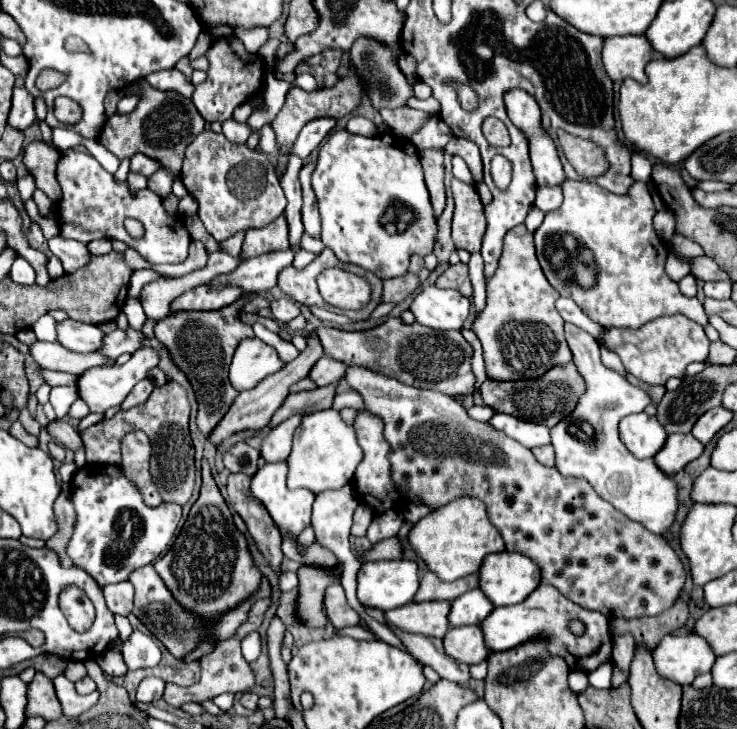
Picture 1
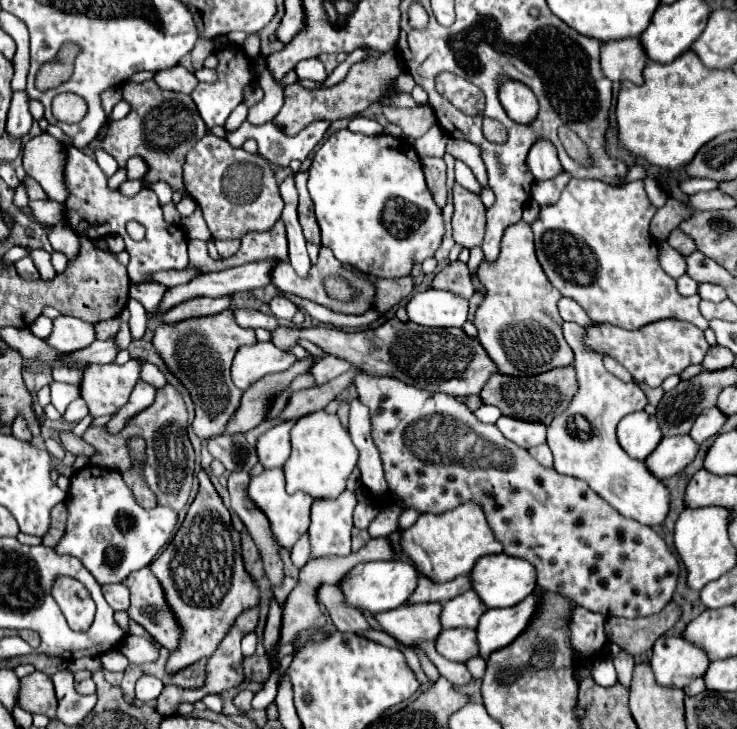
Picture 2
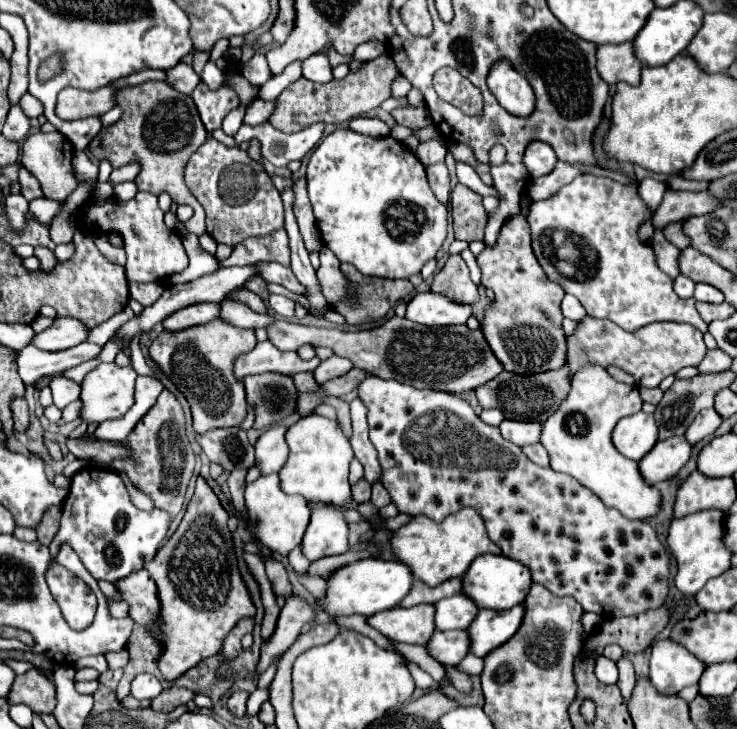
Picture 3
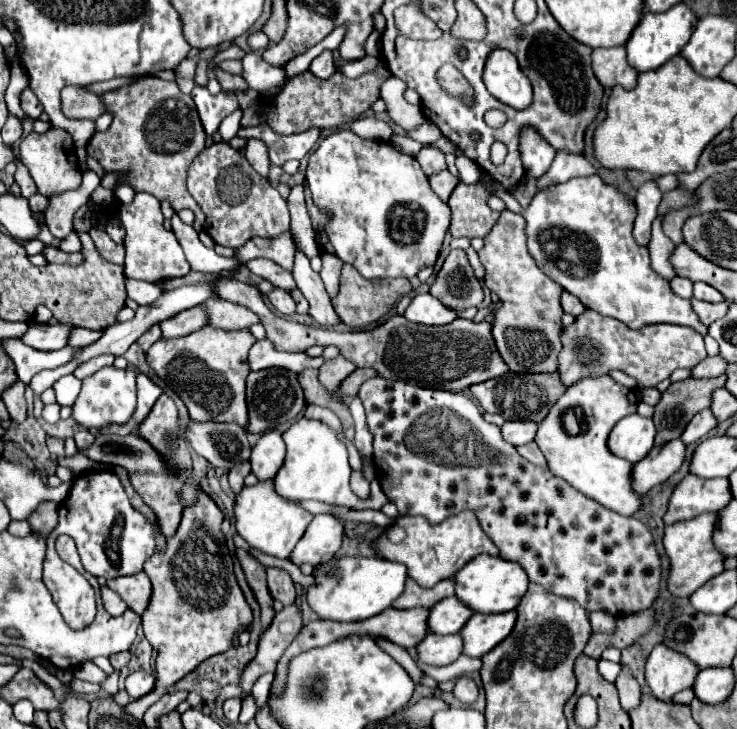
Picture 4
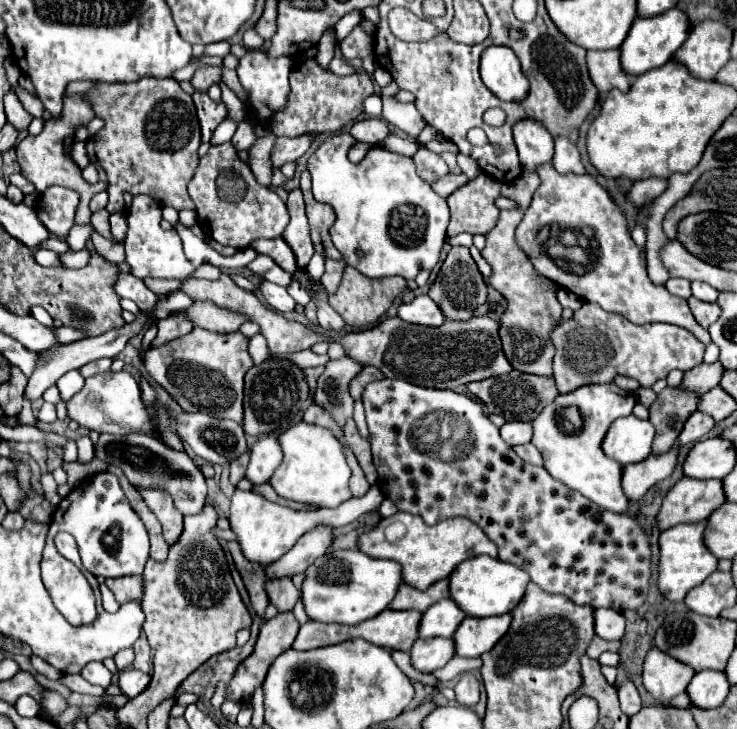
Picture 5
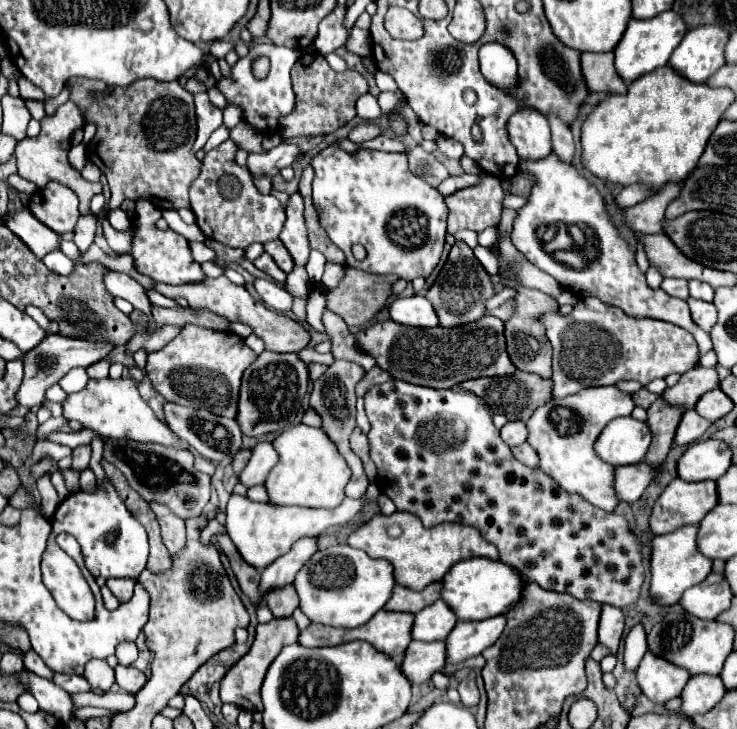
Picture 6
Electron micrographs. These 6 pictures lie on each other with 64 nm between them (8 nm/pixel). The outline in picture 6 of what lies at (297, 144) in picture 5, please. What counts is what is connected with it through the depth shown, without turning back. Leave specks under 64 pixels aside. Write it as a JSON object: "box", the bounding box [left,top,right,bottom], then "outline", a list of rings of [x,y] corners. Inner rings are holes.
{"box":[248,142,300,176],"outline":[[[280,142],[268,154],[250,154],[248,168],[254,176],[260,176],[260,174],[276,176],[284,166],[292,166],[298,154],[300,154],[300,148],[296,144]]]}

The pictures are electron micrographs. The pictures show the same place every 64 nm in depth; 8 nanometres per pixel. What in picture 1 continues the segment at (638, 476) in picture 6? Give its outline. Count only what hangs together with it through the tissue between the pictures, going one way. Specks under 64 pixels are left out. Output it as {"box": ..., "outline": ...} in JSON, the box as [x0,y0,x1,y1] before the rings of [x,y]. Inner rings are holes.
{"box":[656,434,704,474],"outline":[[[670,434],[664,448],[656,454],[656,464],[668,474],[676,474],[688,462],[696,460],[704,452],[704,444],[698,442],[692,434]]]}

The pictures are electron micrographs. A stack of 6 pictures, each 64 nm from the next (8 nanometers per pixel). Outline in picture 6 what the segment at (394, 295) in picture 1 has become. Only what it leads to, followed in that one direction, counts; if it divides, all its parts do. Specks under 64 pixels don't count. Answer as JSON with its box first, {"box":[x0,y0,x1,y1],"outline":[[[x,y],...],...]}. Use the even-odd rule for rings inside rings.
{"box":[326,268,396,326],"outline":[[[356,268],[346,270],[338,288],[328,290],[326,308],[340,314],[348,326],[362,326],[386,306],[396,280],[396,276],[372,276]]]}

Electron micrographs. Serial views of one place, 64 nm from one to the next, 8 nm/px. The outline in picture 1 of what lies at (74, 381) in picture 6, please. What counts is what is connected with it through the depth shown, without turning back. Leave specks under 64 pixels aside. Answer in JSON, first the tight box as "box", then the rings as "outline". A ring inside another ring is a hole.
{"box":[50,386,78,418],"outline":[[[58,386],[58,388],[52,388],[50,392],[50,404],[54,406],[54,412],[56,418],[64,418],[72,406],[72,402],[78,400],[78,392],[74,386]]]}

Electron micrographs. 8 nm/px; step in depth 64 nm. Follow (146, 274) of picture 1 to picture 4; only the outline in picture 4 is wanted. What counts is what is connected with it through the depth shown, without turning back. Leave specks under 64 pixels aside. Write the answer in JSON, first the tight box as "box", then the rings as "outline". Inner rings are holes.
{"box":[171,212,240,274],"outline":[[[176,212],[171,218],[171,224],[172,231],[182,246],[192,272],[212,274],[212,272],[222,272],[226,268],[240,266],[236,264],[234,258],[222,258],[214,250],[206,248],[195,229],[191,225],[184,224]]]}

